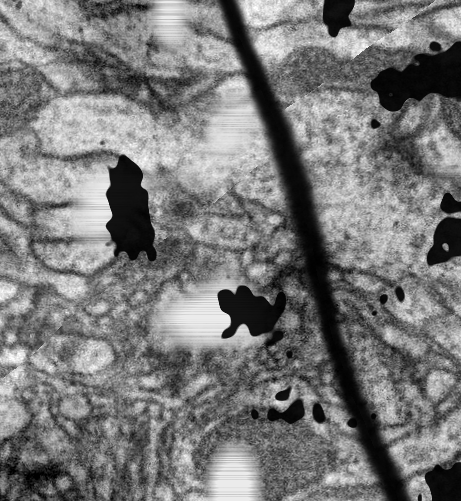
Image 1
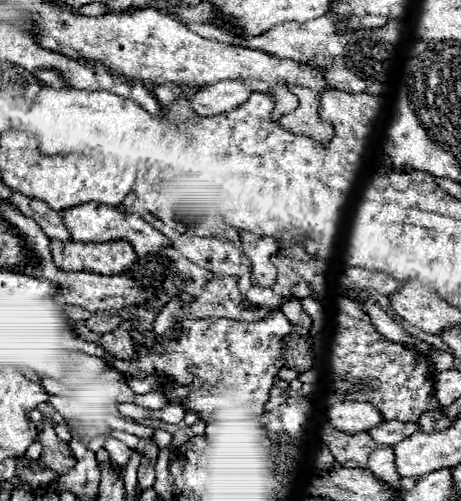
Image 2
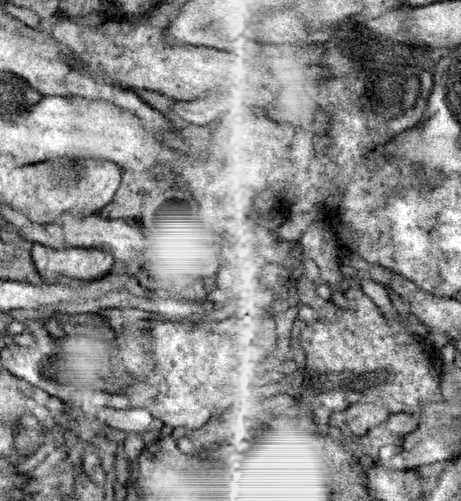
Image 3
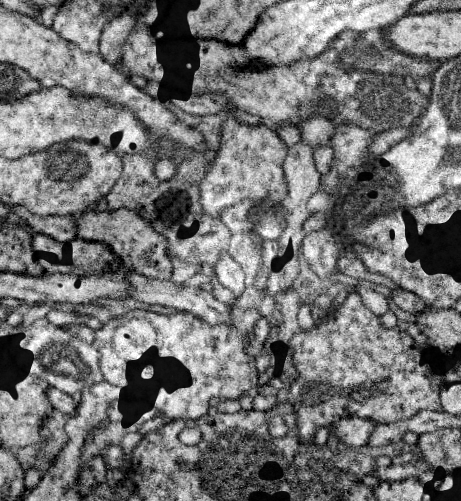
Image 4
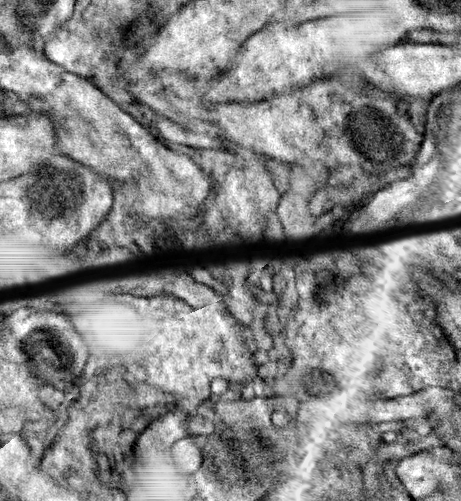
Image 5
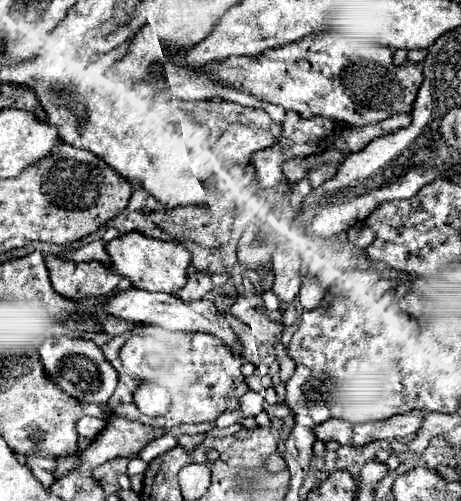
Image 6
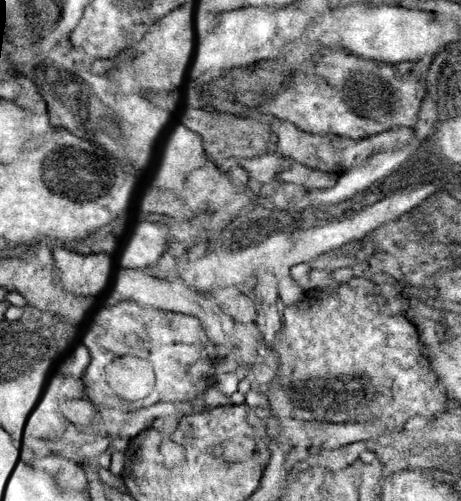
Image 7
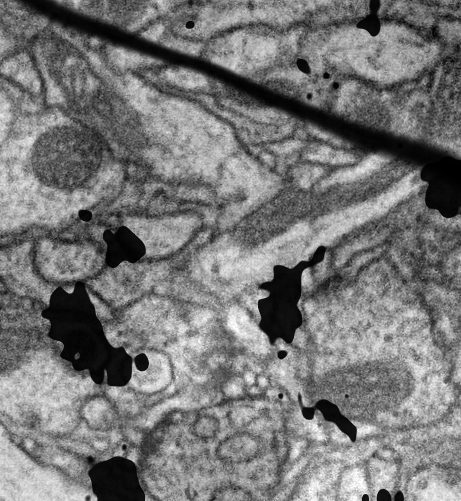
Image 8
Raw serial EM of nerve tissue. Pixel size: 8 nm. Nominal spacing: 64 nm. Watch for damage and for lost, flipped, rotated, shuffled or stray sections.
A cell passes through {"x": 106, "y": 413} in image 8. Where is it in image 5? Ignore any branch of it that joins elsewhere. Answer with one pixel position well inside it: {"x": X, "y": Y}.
{"x": 51, "y": 397}

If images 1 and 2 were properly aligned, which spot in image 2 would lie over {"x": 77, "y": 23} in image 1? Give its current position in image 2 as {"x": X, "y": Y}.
{"x": 64, "y": 22}

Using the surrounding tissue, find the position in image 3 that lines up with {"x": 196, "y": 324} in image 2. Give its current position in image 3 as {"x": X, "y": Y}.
{"x": 162, "y": 325}

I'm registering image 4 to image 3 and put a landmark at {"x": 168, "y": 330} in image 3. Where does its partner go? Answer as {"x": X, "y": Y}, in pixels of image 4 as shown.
{"x": 168, "y": 320}

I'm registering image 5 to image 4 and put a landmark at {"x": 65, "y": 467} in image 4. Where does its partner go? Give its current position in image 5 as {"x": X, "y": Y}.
{"x": 67, "y": 450}

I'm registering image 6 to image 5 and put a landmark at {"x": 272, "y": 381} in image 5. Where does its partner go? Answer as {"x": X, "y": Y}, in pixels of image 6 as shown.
{"x": 274, "y": 389}

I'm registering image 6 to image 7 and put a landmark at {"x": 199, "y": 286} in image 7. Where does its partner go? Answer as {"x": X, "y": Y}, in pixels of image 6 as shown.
{"x": 220, "y": 306}

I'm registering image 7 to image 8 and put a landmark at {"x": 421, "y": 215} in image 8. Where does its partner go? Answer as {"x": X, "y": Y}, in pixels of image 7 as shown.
{"x": 397, "y": 241}

